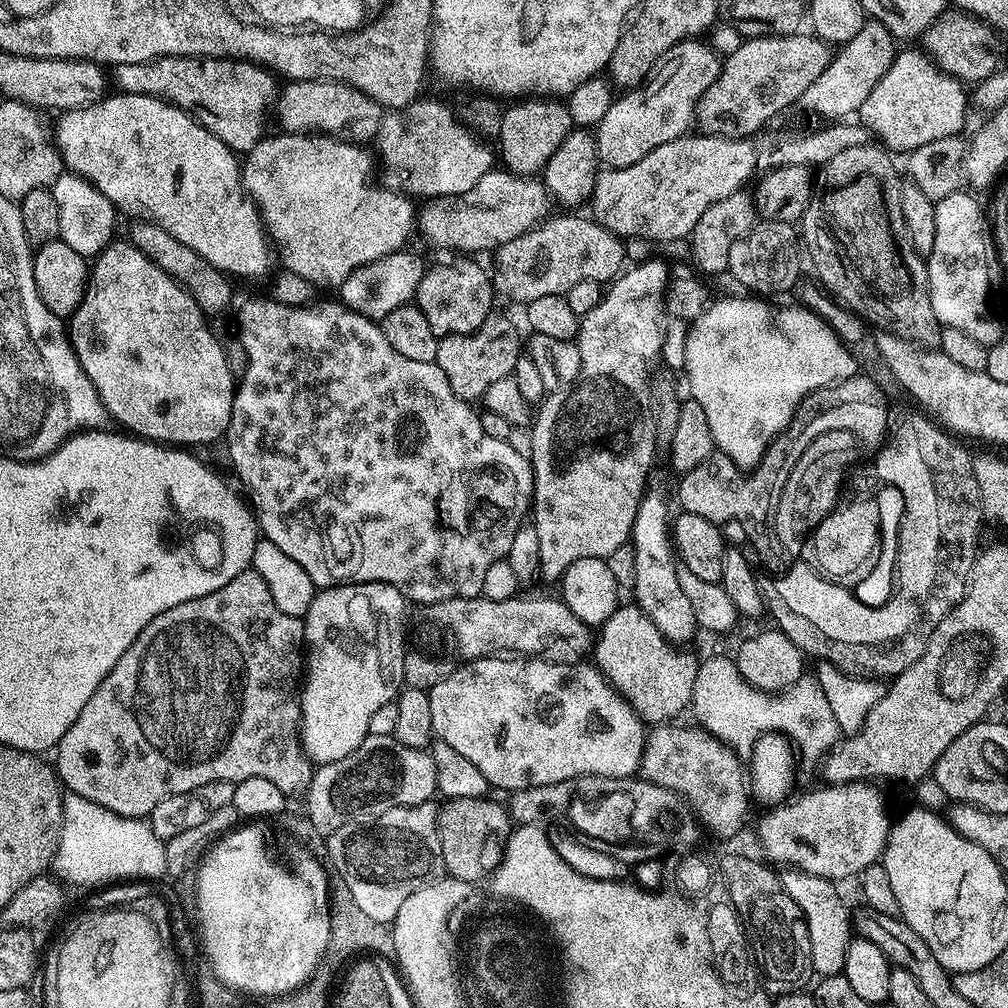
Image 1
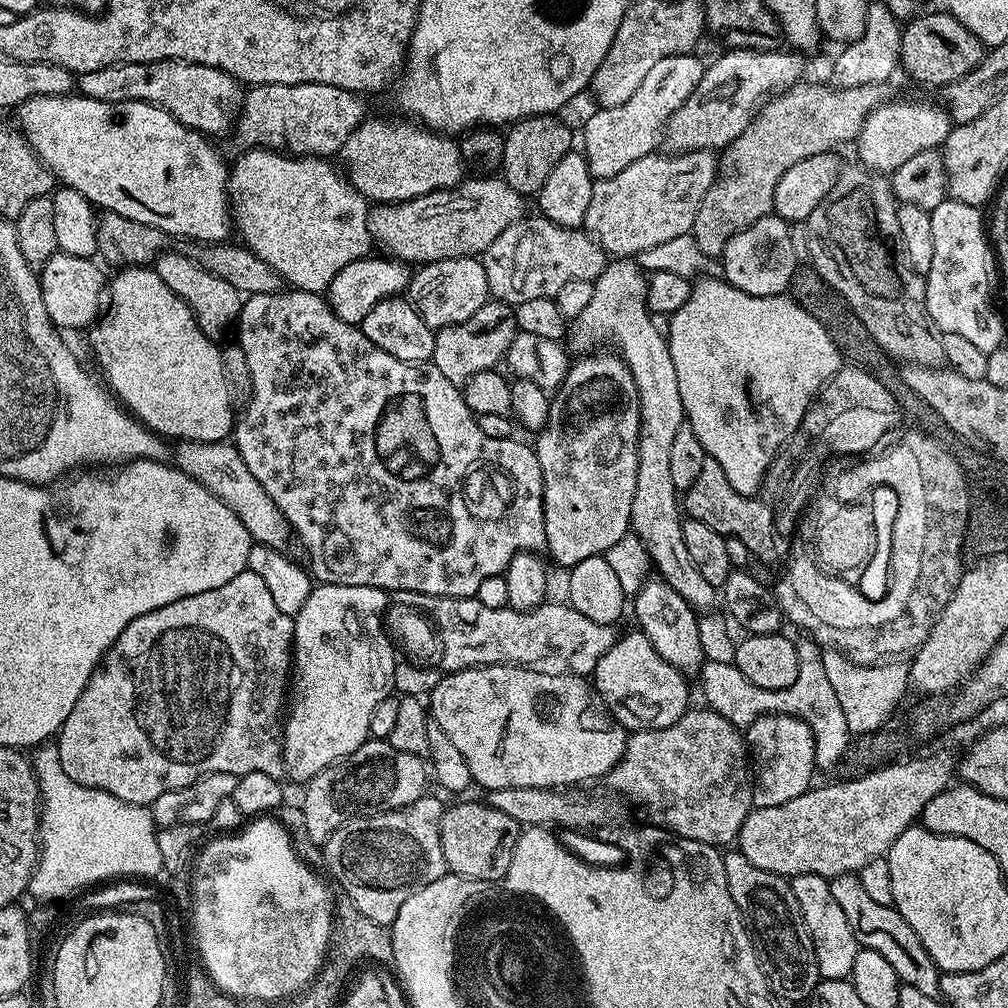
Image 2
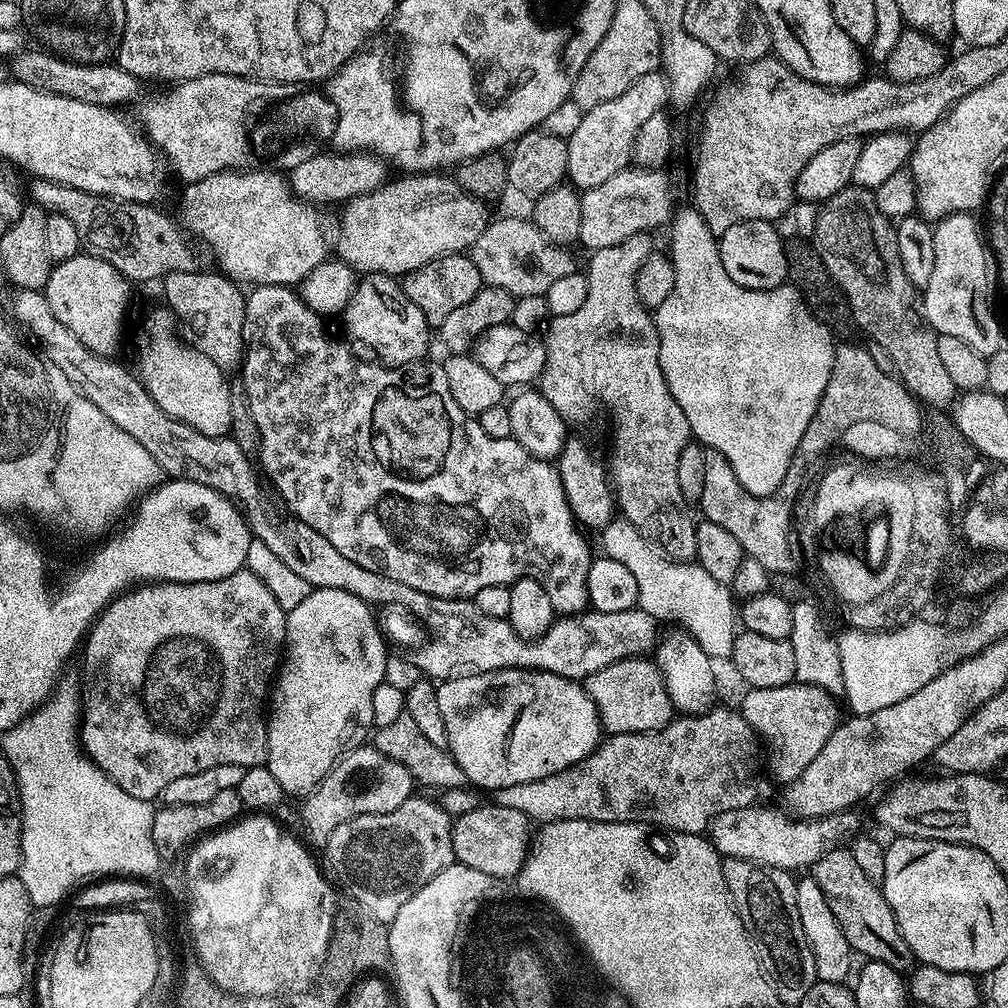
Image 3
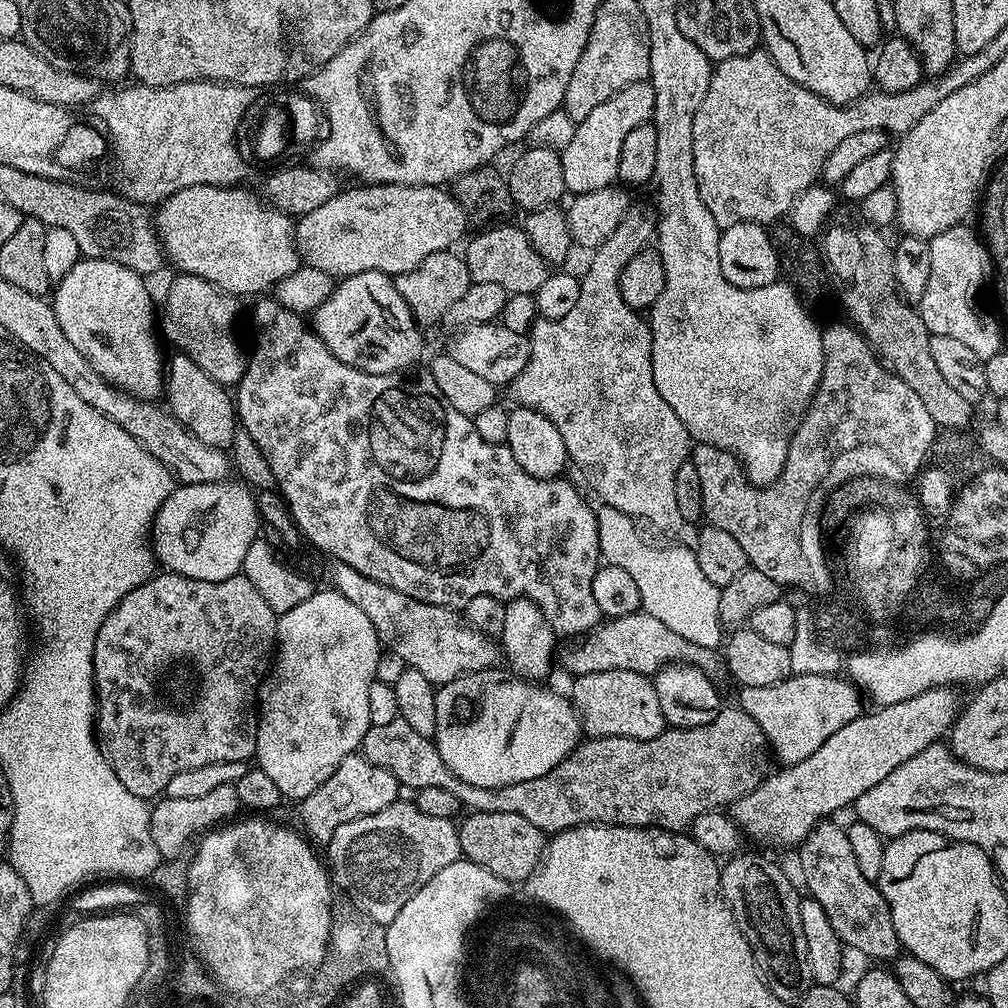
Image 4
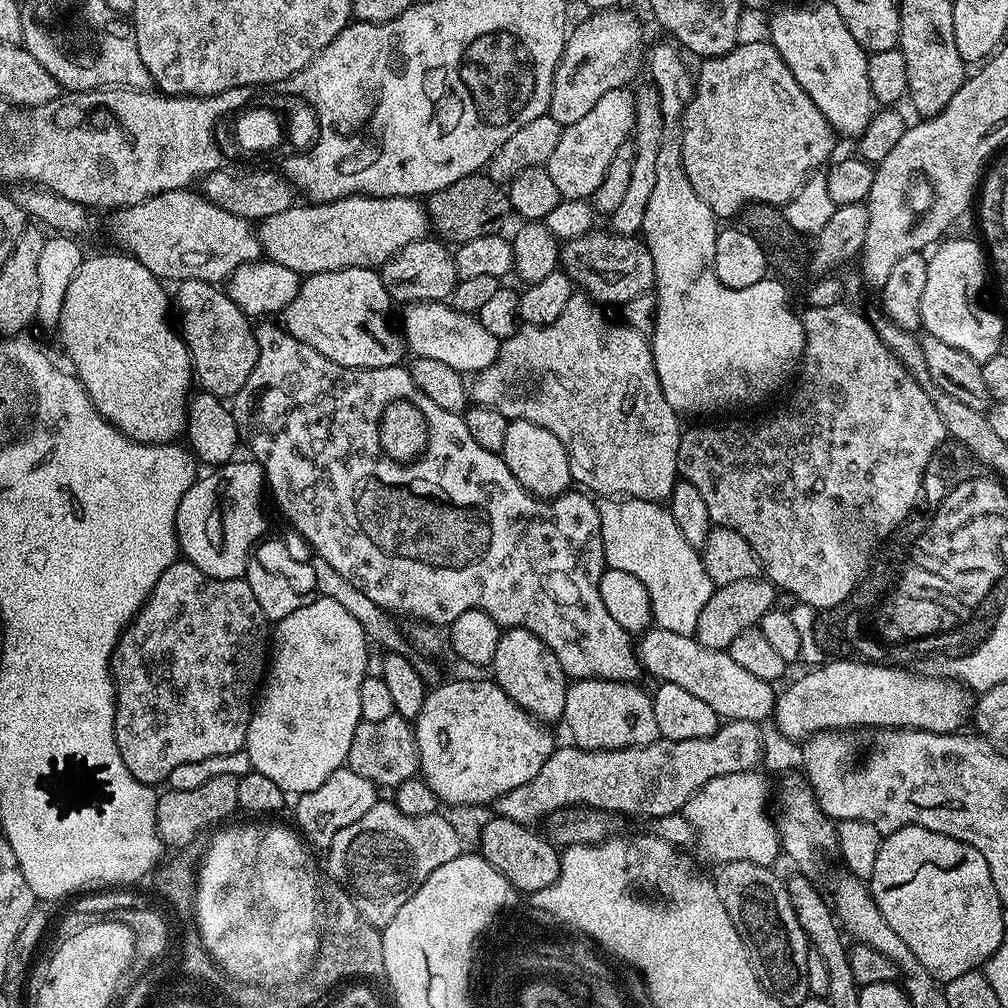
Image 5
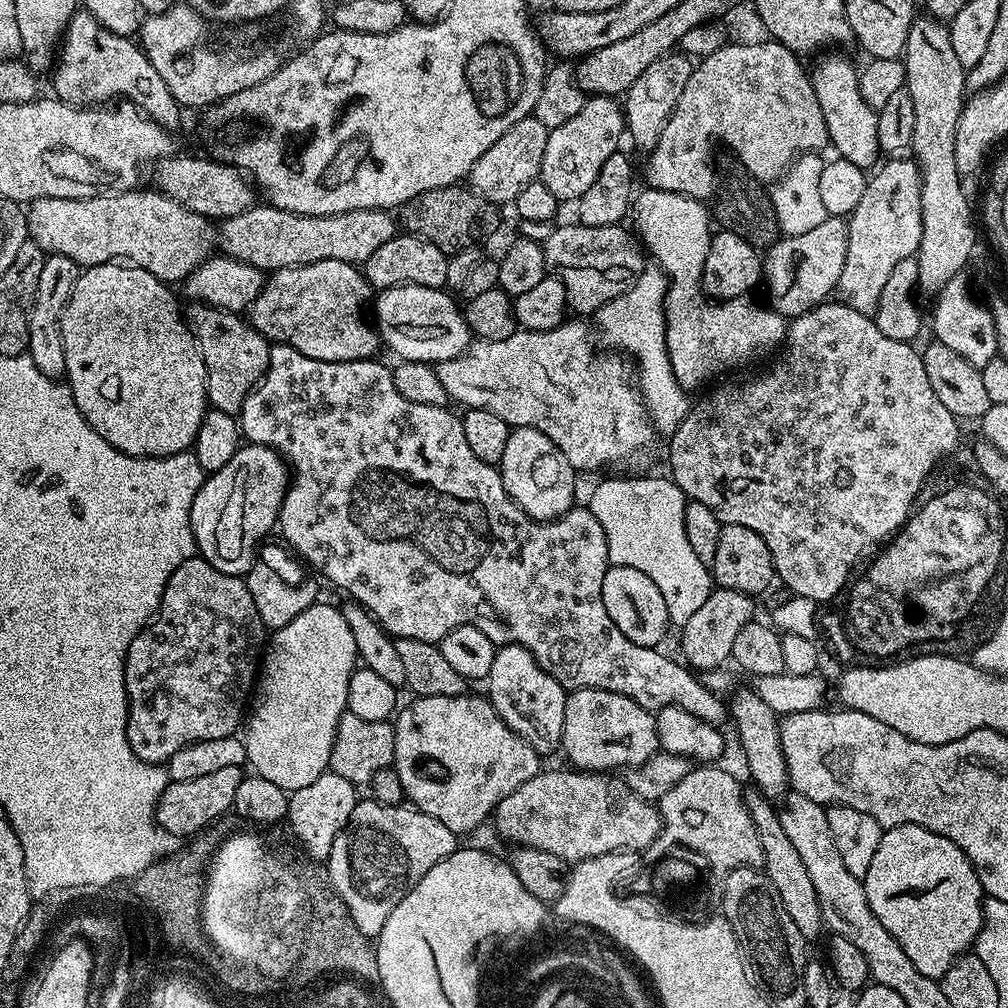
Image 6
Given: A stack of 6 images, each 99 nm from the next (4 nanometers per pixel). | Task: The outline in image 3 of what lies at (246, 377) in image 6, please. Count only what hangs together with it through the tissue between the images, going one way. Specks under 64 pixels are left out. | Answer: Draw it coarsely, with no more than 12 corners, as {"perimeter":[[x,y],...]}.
{"perimeter":[[219,271],[169,272],[163,303],[193,348],[231,370],[246,296]]}

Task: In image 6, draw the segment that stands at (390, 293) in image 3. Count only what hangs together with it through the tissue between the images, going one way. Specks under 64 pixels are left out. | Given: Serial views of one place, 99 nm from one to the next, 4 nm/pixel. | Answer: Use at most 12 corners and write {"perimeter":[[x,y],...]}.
{"perimeter":[[337,260],[275,269],[246,319],[322,362],[382,348],[370,285]]}

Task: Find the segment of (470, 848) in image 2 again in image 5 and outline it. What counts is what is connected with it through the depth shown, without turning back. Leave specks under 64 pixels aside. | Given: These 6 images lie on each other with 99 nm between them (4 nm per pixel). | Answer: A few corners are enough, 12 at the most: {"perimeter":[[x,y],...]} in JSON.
{"perimeter":[[493,815],[479,855],[521,894],[560,873],[560,852],[535,827]]}

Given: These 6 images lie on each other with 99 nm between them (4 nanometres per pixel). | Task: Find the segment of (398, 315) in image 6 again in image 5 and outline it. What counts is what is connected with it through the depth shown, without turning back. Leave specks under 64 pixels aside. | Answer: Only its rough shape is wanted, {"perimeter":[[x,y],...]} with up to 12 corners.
{"perimeter":[[435,300],[403,309],[413,357],[486,370],[501,340],[471,312]]}

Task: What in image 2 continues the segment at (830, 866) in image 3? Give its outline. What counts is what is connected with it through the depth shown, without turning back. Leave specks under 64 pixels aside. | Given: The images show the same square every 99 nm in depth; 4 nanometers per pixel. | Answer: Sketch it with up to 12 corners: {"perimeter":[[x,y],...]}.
{"perimeter":[[859,875],[835,877],[857,944],[882,954],[901,985],[939,997],[941,969],[892,904]]}

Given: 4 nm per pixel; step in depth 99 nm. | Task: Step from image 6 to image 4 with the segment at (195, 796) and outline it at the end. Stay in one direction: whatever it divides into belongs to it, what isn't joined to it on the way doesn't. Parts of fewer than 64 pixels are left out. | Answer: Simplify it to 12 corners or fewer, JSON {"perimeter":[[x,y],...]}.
{"perimeter":[[234,784],[151,805],[150,838],[164,860],[241,808]]}

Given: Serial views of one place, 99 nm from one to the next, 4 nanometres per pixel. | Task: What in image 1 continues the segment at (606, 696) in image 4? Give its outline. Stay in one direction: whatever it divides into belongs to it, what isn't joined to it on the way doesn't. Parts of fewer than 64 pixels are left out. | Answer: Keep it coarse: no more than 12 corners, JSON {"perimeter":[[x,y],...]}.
{"perimeter":[[635,603],[599,625],[594,663],[642,720],[691,705],[697,657]]}

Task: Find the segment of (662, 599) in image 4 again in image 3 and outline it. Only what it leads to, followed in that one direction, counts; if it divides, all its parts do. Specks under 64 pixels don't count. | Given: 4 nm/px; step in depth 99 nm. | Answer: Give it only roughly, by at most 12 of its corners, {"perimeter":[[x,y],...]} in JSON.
{"perimeter":[[629,520],[599,536],[638,584],[712,661],[731,657],[738,604],[700,564],[669,560]]}

